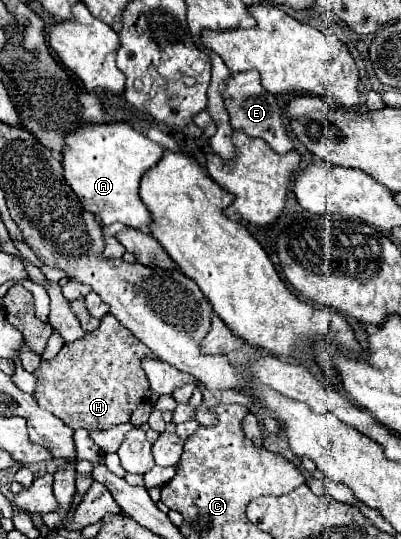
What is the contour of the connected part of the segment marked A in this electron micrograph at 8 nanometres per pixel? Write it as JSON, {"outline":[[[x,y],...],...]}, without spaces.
{"outline":[[[88,123],[80,125],[66,137],[66,147],[62,151],[62,169],[66,183],[82,201],[84,211],[94,213],[102,225],[120,221],[126,227],[142,229],[150,225],[152,217],[138,195],[140,179],[144,171],[160,161],[160,157],[162,147],[126,123]]]}

